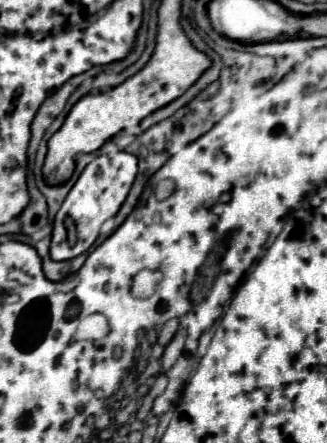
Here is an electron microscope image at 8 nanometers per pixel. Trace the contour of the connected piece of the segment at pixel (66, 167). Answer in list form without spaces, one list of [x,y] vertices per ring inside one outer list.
[[[124,82],[106,94],[98,96],[86,94],[82,100],[74,104],[62,128],[48,140],[48,154],[42,168],[46,182],[52,186],[68,182],[70,176],[74,174],[78,154],[96,152],[106,140],[134,124],[138,124],[138,84]]]

